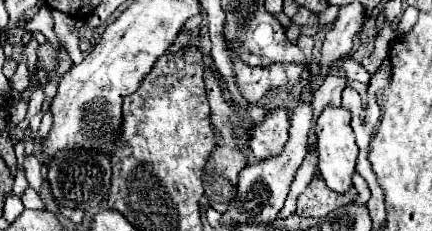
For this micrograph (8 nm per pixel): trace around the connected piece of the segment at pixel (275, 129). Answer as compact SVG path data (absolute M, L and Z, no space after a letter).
M284 106L270 110L266 120L254 128L250 148L256 160L266 160L272 156L278 156L284 150L284 144L288 140L288 112Z

